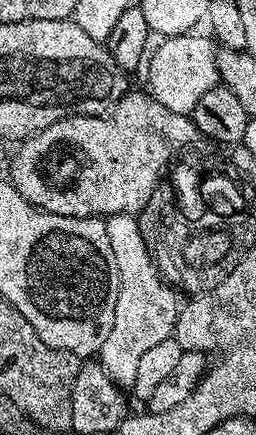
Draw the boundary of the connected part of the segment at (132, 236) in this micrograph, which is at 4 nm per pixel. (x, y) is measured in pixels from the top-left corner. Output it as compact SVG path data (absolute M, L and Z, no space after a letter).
M122 212L106 217L106 222L113 262L117 262L119 289L115 299L113 330L109 330L109 338L105 338L105 342L100 346L97 360L111 376L112 382L123 390L130 390L137 378L137 365L141 363L145 350L157 346L157 342L172 339L181 300L177 298L179 296L176 289L163 281L166 279L161 275L151 251L146 248L138 219Z

